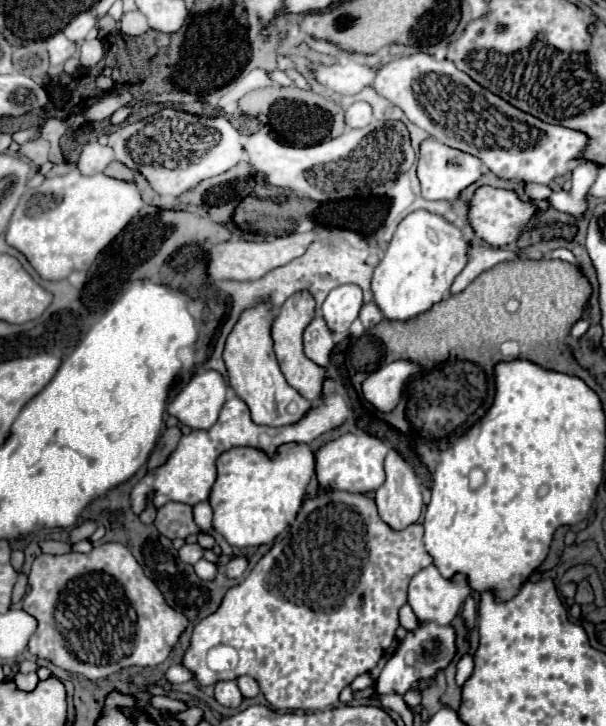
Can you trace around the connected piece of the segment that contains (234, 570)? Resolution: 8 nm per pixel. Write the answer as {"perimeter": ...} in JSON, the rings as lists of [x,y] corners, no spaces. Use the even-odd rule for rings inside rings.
{"perimeter":[[[236,557],[236,559],[232,559],[232,561],[226,565],[226,575],[228,575],[230,579],[238,579],[238,577],[242,577],[242,573],[246,571],[246,565],[248,565],[248,561],[246,561],[244,557]]]}

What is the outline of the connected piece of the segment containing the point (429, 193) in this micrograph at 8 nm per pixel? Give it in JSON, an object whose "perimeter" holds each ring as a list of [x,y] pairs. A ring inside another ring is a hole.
{"perimeter":[[[428,139],[420,145],[418,179],[422,183],[422,197],[428,201],[456,201],[458,195],[482,177],[482,161],[474,155],[454,151],[438,139]]]}

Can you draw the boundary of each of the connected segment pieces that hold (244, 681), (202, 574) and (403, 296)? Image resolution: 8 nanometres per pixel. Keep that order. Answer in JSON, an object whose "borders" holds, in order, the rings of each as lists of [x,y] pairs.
{"borders":[[[[246,675],[238,677],[236,683],[238,683],[238,687],[240,687],[244,697],[256,697],[260,693],[260,687],[258,687],[258,683],[252,677],[246,677]]],[[[200,559],[200,561],[194,565],[194,571],[196,571],[196,575],[198,575],[200,579],[204,579],[204,581],[214,579],[214,575],[216,575],[214,563],[210,563],[210,561],[206,561],[206,559]]],[[[414,211],[398,225],[372,277],[374,303],[384,319],[408,321],[446,297],[454,277],[466,265],[466,243],[462,243],[462,235],[466,235],[464,229],[428,211]]]]}

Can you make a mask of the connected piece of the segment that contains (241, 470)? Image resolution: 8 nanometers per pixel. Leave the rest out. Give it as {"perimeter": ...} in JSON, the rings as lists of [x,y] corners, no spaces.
{"perimeter":[[[234,447],[218,457],[216,467],[218,479],[208,499],[214,509],[212,527],[230,547],[254,547],[272,543],[296,519],[306,487],[314,475],[314,453],[310,447],[286,447],[286,451],[278,451],[274,459],[266,459],[266,455],[262,455],[258,449]]]}

